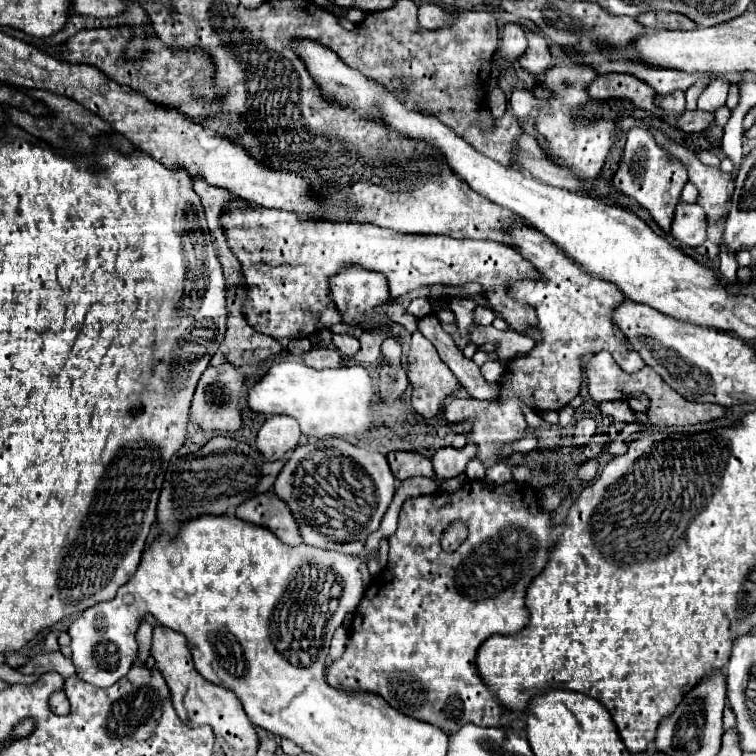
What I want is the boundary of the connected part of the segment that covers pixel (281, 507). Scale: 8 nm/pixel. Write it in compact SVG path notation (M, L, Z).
M275 493L255 495L253 499L241 503L235 515L243 521L267 527L287 545L303 543L299 533L299 523L295 521L289 505L283 499L279 499Z

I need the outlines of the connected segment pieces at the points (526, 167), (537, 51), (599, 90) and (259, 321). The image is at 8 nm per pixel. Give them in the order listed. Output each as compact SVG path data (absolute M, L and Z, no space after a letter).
M521 135L521 139L515 145L519 147L519 149L515 149L515 157L523 171L529 171L535 179L539 179L551 187L589 195L587 183L581 177L577 177L573 171L569 171L569 167L563 167L563 165L557 165L555 161L551 161L545 155L545 151L541 149L537 137Z
M527 33L527 49L525 53L519 57L519 63L523 69L533 71L533 73L541 73L551 65L551 51L549 51L549 43L545 41L543 35L539 33Z
M607 73L603 77L597 77L593 83L589 83L587 93L591 99L609 99L609 97L627 99L627 101L635 103L637 107L663 119L663 111L659 107L655 107L655 103L653 103L655 91L633 75Z
M233 199L227 201L221 213L221 229L225 231L227 245L233 255L239 259L243 267L247 301L241 307L247 323L273 339L301 339L311 337L333 323L341 323L341 313L329 303L329 277L349 265L359 265L365 269L373 269L383 273L389 279L391 297L403 297L409 291L423 285L463 285L463 283L479 283L485 291L485 299L491 309L495 309L513 331L525 335L527 329L537 325L537 315L533 307L523 301L515 301L507 295L507 289L513 281L519 279L537 279L537 269L521 257L521 253L505 243L497 241L473 241L473 239L453 239L453 237L433 237L433 235L415 235L401 233L393 229L383 229L371 223L349 223L349 221L327 221L317 215L299 215L273 211L265 207L253 207L247 201Z

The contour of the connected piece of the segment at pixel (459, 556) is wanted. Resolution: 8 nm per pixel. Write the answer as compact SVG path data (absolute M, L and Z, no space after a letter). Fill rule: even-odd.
M469 481L465 483L461 489L457 491L437 491L433 495L427 497L415 497L415 499L407 499L403 503L401 509L401 517L399 517L399 527L397 531L389 537L389 563L387 567L381 571L381 575L371 579L371 585L367 587L363 601L359 603L357 611L353 613L353 623L349 629L349 641L345 645L345 651L339 659L335 659L329 667L327 667L327 683L339 689L361 689L361 691L371 691L381 695L393 709L401 711L403 715L409 715L413 719L421 719L425 723L431 723L439 729L443 729L445 733L453 733L457 729L461 729L461 725L465 723L475 723L475 725L485 725L485 727L501 727L499 719L503 713L503 707L497 703L497 699L493 697L493 693L485 687L483 679L477 673L475 667L475 653L479 649L479 645L491 637L491 635L505 635L505 633L519 633L527 623L529 623L529 611L525 607L525 593L529 583L543 571L543 567L549 561L549 551L553 549L553 515L545 513L539 507L539 493L537 489L533 489L527 483L505 483L505 485L489 485L485 481ZM461 519L467 523L469 527L469 537L465 543L461 543L461 547L455 553L445 553L439 545L441 533L455 521Z

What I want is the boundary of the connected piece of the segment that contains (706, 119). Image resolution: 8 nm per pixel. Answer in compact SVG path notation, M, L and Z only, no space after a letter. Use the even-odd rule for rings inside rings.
M683 111L677 117L677 129L685 133L703 133L713 123L713 115L705 111Z

